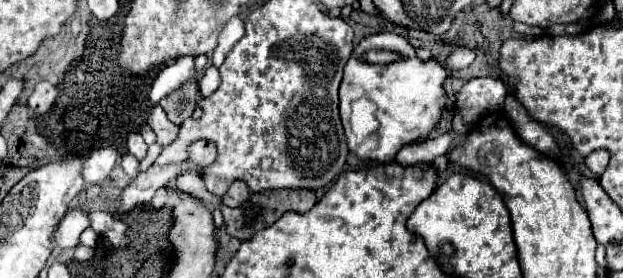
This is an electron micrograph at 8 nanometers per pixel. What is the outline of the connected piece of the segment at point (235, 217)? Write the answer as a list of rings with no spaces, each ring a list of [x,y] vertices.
[[[289,188],[289,190],[265,190],[265,192],[257,192],[251,194],[247,198],[247,202],[243,202],[243,206],[237,208],[223,208],[223,218],[227,224],[227,234],[235,236],[237,240],[249,240],[253,234],[257,234],[263,228],[273,226],[285,212],[295,210],[295,212],[307,212],[313,208],[313,204],[317,202],[317,196],[313,190],[299,190],[299,188]]]

